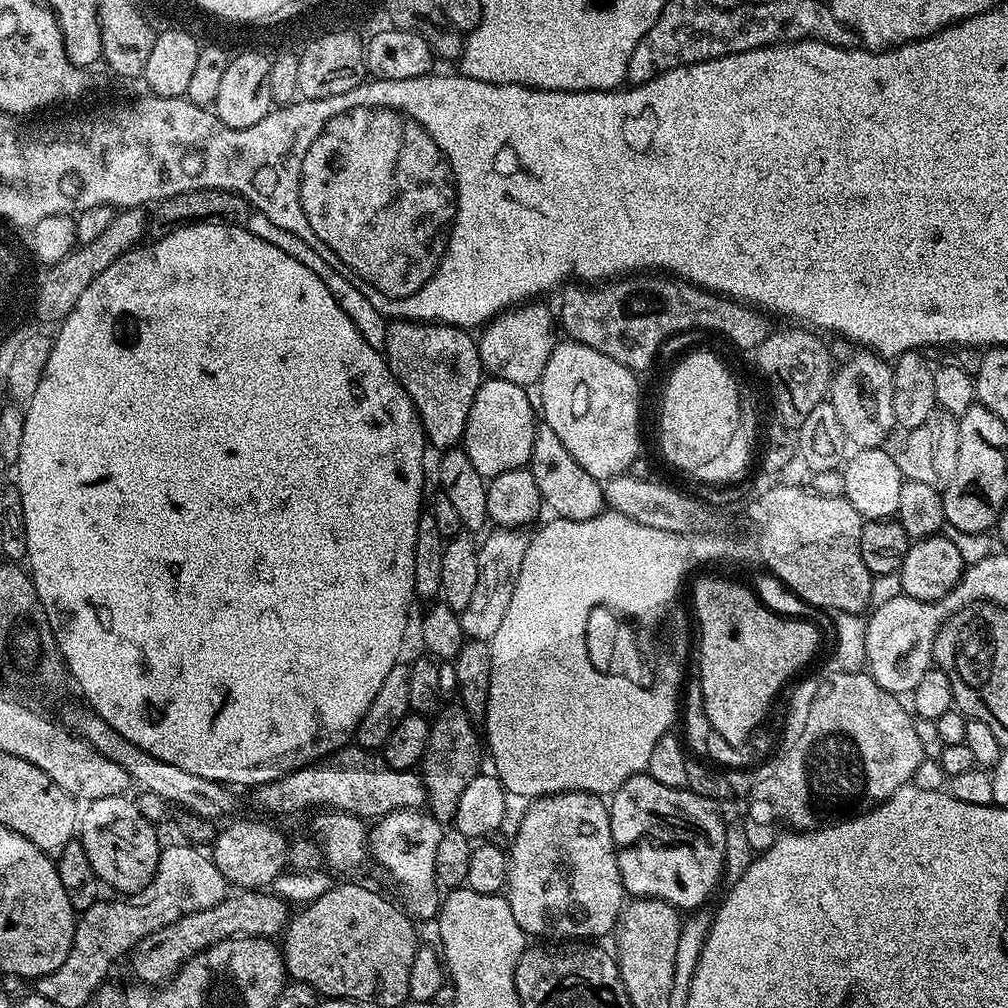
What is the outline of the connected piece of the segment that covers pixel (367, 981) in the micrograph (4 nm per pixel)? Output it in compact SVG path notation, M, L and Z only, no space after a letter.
M336 882L326 889L322 898L303 905L297 912L300 913L289 919L282 933L284 967L293 981L308 983L324 998L369 1000L372 1004L400 1004L409 999L410 968L418 949L417 925L399 903L392 901L391 904L382 893L360 884Z

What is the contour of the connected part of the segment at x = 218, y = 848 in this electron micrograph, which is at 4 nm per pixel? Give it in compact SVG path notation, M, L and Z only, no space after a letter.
M236 820L217 834L216 841L210 847L210 855L229 885L240 890L264 890L275 876L285 871L288 845L289 841L284 840L278 829L260 820Z

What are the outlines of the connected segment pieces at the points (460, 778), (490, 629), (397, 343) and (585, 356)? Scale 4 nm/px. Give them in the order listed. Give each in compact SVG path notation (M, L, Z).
M444 706L435 713L428 730L428 745L422 761L426 808L441 822L453 819L458 802L465 799L467 792L464 791L471 786L472 779L480 772L480 752L482 756L482 740L478 735L477 725L476 728L472 725L475 724L473 717L469 716L463 706L455 707Z
M497 527L492 531L496 532L478 544L478 586L474 586L474 598L470 598L470 606L458 614L465 637L485 642L498 634L498 626L502 626L502 618L506 618L506 609L510 606L510 598L514 598L514 586L522 570L522 558L530 543L529 537L524 537L525 533L519 528Z
M393 319L388 325L386 342L382 351L388 361L388 369L412 399L416 413L420 416L420 423L424 426L427 443L431 447L433 444L436 450L457 447L464 439L470 402L474 400L474 394L482 379L482 365L478 359L478 344L473 333L462 328L455 328L452 324Z
M575 342L557 343L546 362L546 370L540 375L538 408L543 423L548 424L554 434L558 434L562 446L574 454L574 462L578 462L578 466L582 466L582 470L586 470L586 474L595 480L603 482L625 475L640 452L640 388L636 380L637 373L622 366L622 362L614 362L614 358Z

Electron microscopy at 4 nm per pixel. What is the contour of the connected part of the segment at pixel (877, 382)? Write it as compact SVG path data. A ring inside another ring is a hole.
M858 350L850 362L835 369L830 399L849 445L862 449L878 448L885 443L884 439L891 434L892 428L897 427L893 394L892 364L871 350Z

